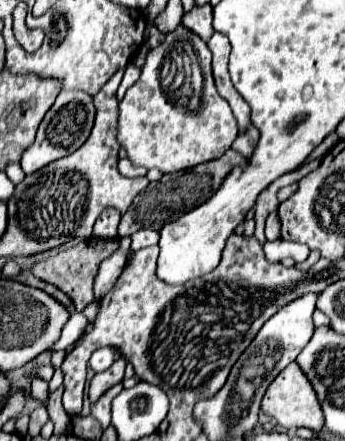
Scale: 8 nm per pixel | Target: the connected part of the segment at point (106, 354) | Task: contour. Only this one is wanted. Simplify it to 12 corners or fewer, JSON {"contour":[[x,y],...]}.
{"contour":[[100,348],[90,358],[94,372],[110,368],[114,362],[110,348]]}

